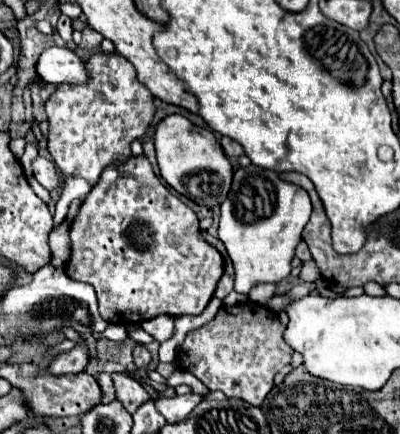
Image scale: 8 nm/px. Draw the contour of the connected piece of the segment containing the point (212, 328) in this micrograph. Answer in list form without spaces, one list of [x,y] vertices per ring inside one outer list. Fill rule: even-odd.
[[[250,301],[222,307],[210,323],[186,335],[178,353],[178,365],[194,373],[210,391],[222,391],[228,397],[260,405],[274,387],[276,373],[292,359],[292,347],[284,341],[282,333],[284,327],[276,313],[264,305]]]

